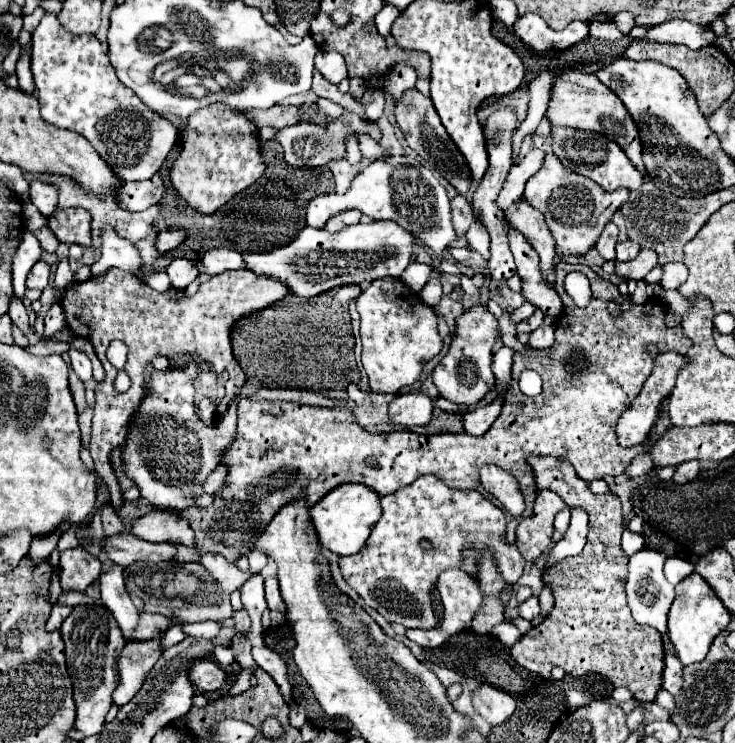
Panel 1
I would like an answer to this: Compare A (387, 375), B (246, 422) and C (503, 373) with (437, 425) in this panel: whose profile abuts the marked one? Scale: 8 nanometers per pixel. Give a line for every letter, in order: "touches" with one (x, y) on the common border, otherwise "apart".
A: apart
B: touches (436, 433)
C: apart

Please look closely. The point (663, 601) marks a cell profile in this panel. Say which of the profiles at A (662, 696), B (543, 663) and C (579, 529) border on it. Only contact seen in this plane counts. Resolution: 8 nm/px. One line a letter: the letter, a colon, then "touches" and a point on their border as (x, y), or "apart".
A: apart
B: touches (630, 609)
C: apart

